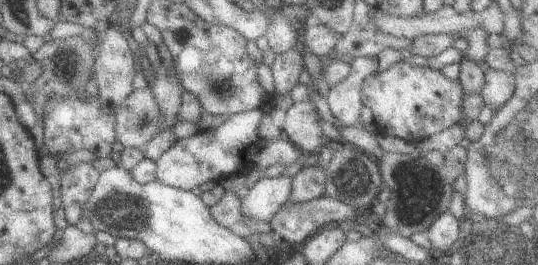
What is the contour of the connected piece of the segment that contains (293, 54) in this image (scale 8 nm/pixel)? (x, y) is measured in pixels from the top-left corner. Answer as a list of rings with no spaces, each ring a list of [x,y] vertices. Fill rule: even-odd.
[[[297,46],[278,53],[269,65],[273,80],[272,95],[286,94],[297,83],[302,67],[302,55]]]

